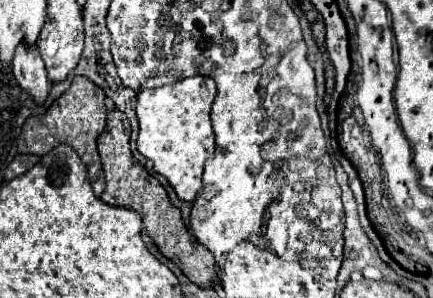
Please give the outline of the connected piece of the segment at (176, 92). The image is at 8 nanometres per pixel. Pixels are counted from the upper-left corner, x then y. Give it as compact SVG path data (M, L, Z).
M193 76L171 86L143 90L137 96L139 138L137 150L153 162L153 170L167 178L183 202L193 202L201 190L201 174L205 160L215 150L215 136L211 126L211 104L217 96L215 80L207 76Z

